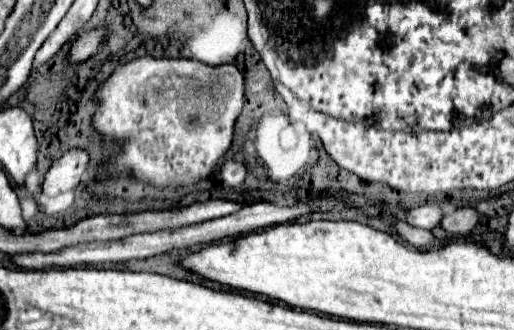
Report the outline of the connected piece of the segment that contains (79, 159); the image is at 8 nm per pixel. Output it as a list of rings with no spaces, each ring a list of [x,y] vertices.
[[[82,148],[68,150],[62,158],[58,158],[50,166],[50,170],[44,178],[44,192],[48,196],[56,196],[56,194],[62,194],[70,188],[76,188],[82,172],[88,166],[88,160],[90,158],[88,158],[86,150],[82,150]]]

